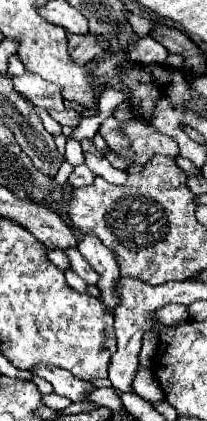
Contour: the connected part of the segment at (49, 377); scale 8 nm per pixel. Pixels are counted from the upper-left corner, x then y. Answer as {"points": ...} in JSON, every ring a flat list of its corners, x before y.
{"points":[[35,367,31,369,35,375,43,377,45,381,49,381,55,389,55,393,69,397,71,401,81,401,85,399,89,393,95,391,91,381,79,379,73,373,69,373,67,369,59,369,59,367]]}

